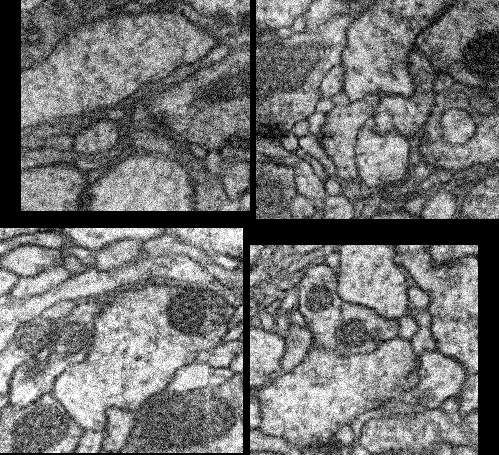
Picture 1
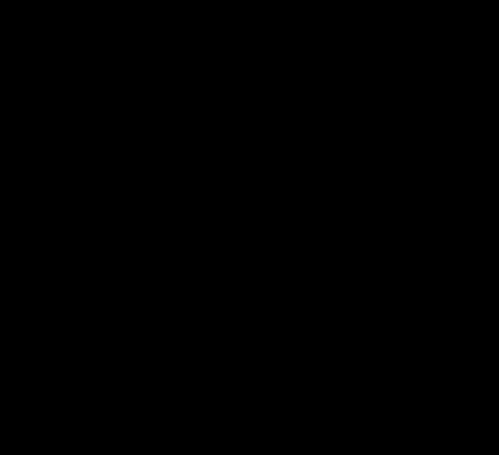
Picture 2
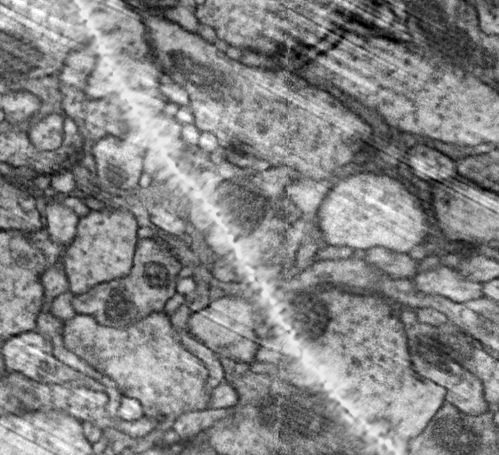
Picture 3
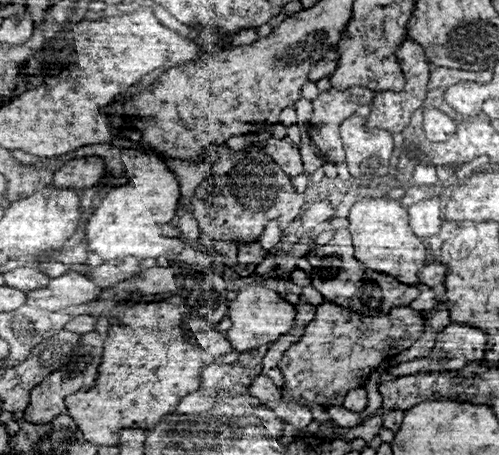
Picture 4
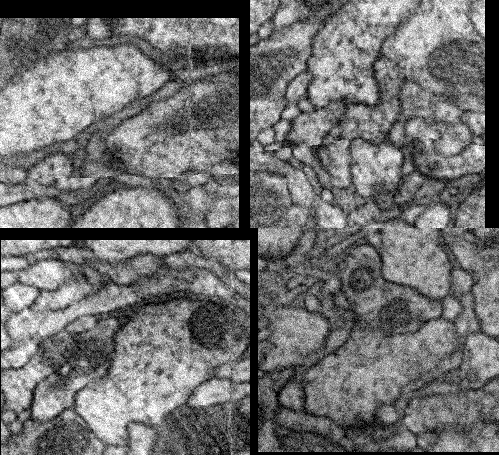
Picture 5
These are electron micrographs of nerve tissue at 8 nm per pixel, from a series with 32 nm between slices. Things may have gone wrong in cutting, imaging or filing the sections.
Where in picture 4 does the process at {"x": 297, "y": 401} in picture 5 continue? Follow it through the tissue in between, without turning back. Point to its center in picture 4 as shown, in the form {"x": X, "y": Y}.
{"x": 264, "y": 389}

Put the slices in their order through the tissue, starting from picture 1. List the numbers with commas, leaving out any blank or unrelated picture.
1, 5, 3, 4

